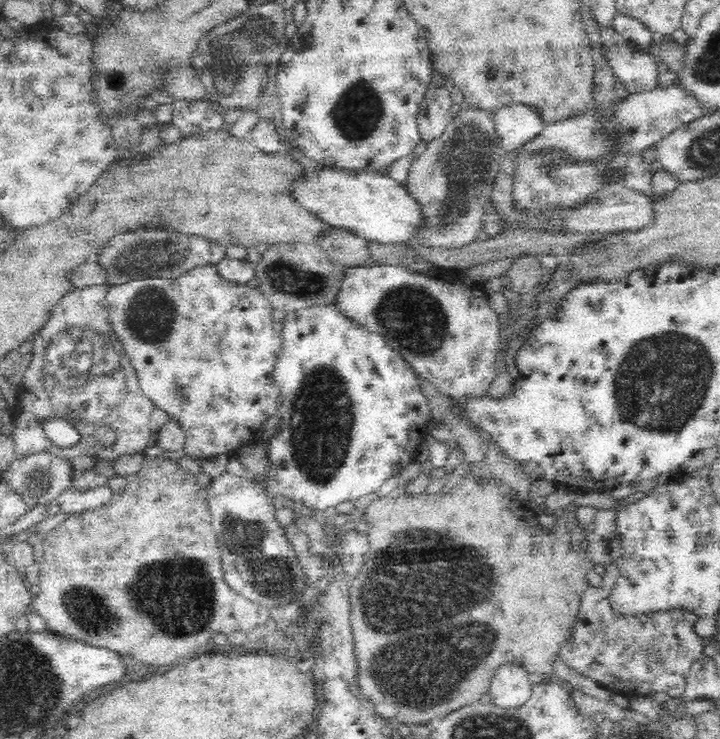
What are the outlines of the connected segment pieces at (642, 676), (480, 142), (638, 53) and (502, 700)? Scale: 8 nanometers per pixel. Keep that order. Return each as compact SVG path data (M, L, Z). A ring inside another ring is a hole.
M611 562L600 571L597 587L586 589L580 598L579 618L562 642L558 660L581 675L597 681L604 688L618 693L634 696L660 691L671 697L682 696L692 665L703 658L702 639L693 629L697 617L682 610L622 615L622 612L616 612L610 601L619 578L619 569ZM642 646L657 648L659 659L648 661L650 655L644 653Z
M461 110L452 114L444 133L429 141L422 154L413 158L404 186L410 197L418 203L420 220L412 230L410 240L414 245L426 248L442 247L448 250L462 248L474 244L482 238L486 230L487 208L491 204L491 193L494 180L500 172L500 163L509 155L500 146L500 139L496 133L493 114L484 110Z
M602 29L602 44L616 77L629 93L652 91L658 87L658 61L630 44L615 29Z
M513 662L501 664L489 685L492 702L502 708L522 706L531 697L532 691L530 672Z

